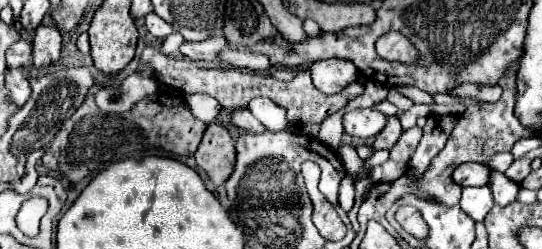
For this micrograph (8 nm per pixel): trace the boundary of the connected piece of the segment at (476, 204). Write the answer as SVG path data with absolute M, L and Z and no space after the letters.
M488 186L480 188L462 188L462 198L460 198L460 208L474 220L482 222L488 210L494 206L492 192Z

